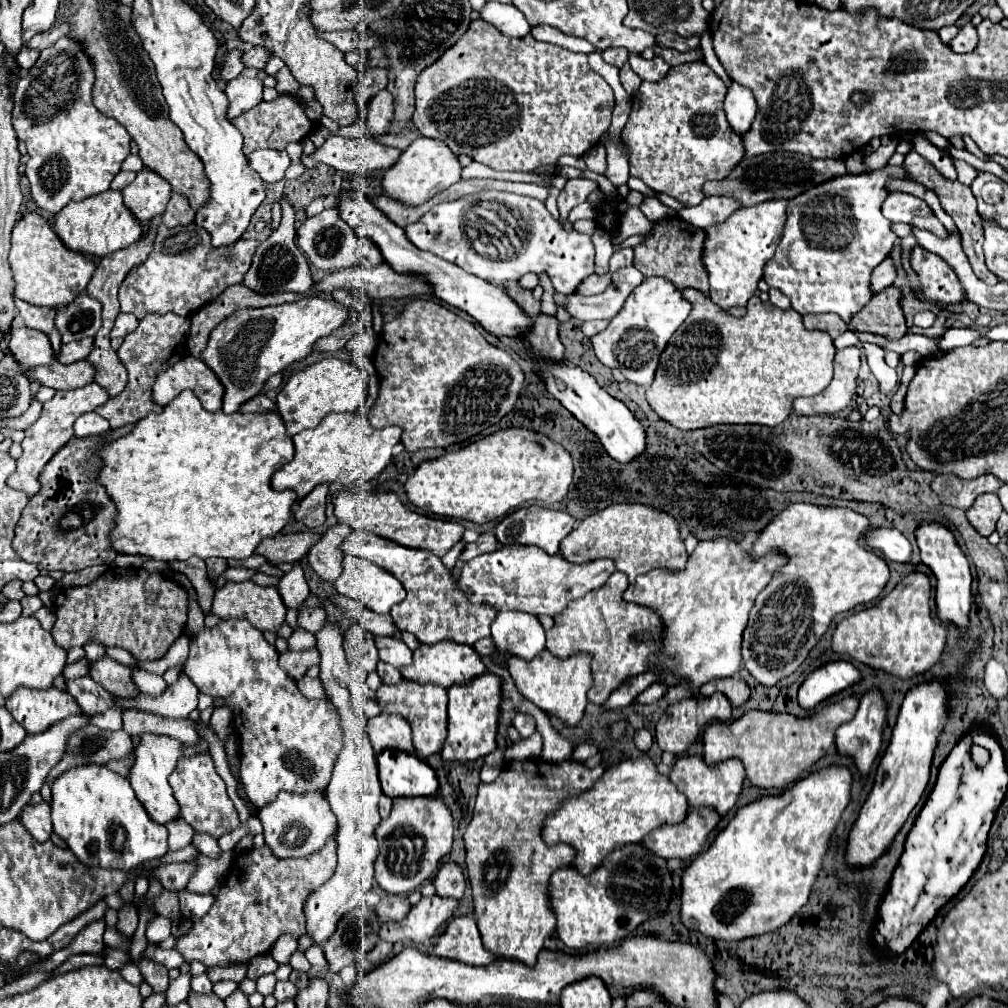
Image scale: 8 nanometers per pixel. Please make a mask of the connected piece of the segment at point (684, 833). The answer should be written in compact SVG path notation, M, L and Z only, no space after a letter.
M710 808L690 810L684 822L674 826L660 826L642 842L662 858L692 860L702 852L708 834L716 828L718 822L720 816Z

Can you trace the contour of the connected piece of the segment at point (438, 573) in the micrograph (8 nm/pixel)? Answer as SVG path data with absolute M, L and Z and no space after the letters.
M352 532L342 544L342 552L374 562L402 582L408 596L390 610L400 632L414 634L422 644L434 644L448 638L472 646L480 638L490 636L490 624L498 614L494 606L474 606L470 602L470 592L460 588L458 580L452 576L452 570L444 566L440 556L430 554L430 550L406 548L370 532Z

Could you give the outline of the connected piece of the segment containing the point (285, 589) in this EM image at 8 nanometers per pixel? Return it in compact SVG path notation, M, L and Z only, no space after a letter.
M296 562L294 568L282 576L278 592L288 608L298 608L298 604L302 604L304 598L310 594L310 588L304 578L304 568L300 562Z

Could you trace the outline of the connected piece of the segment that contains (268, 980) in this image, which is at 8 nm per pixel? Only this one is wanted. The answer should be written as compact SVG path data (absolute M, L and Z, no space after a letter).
M264 974L264 976L260 976L260 978L256 980L258 992L260 992L260 994L264 994L264 996L268 996L268 994L272 994L272 992L274 992L274 984L276 984L274 974Z

